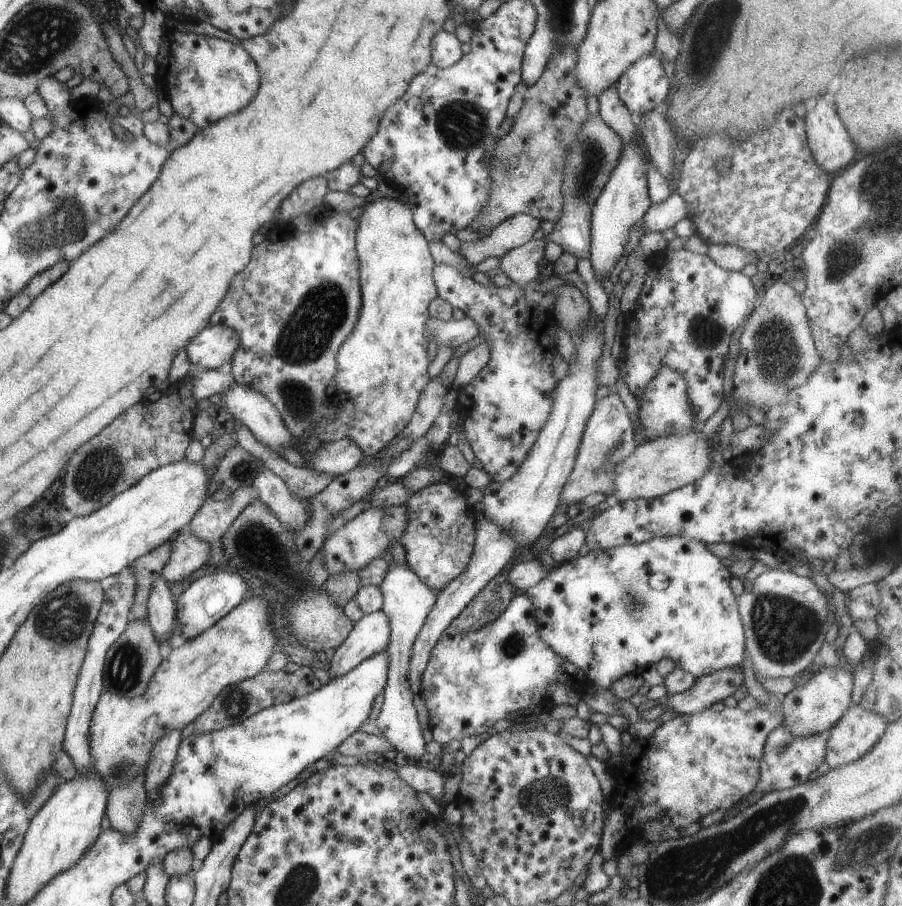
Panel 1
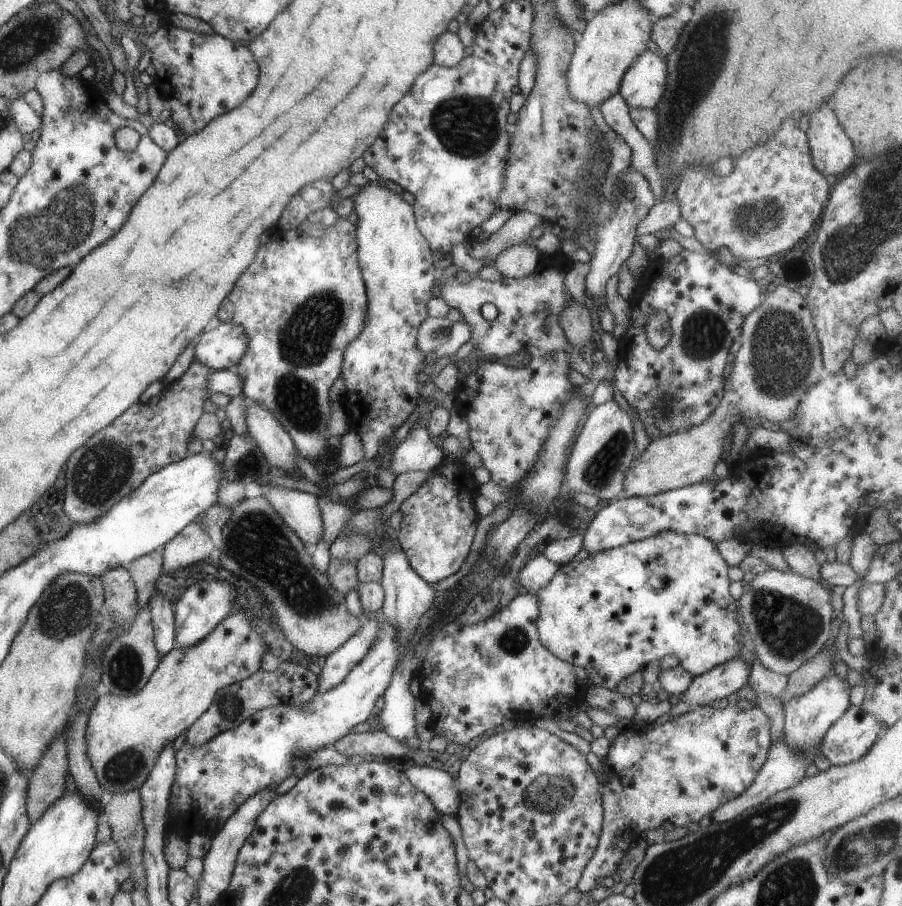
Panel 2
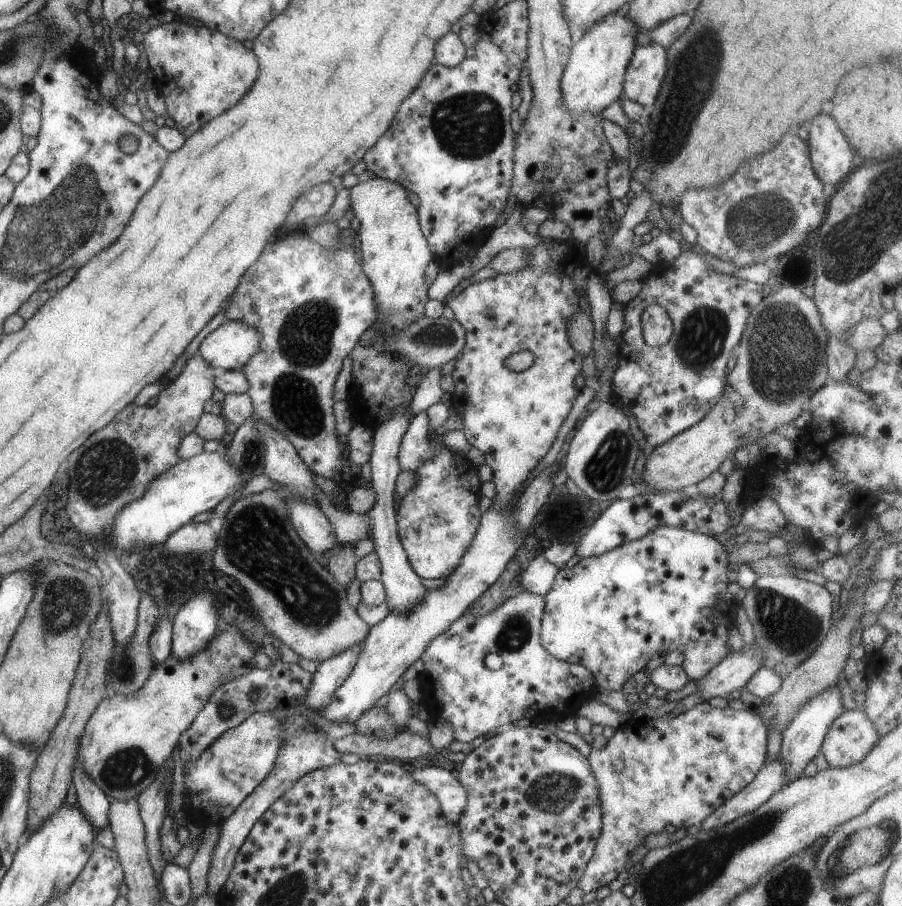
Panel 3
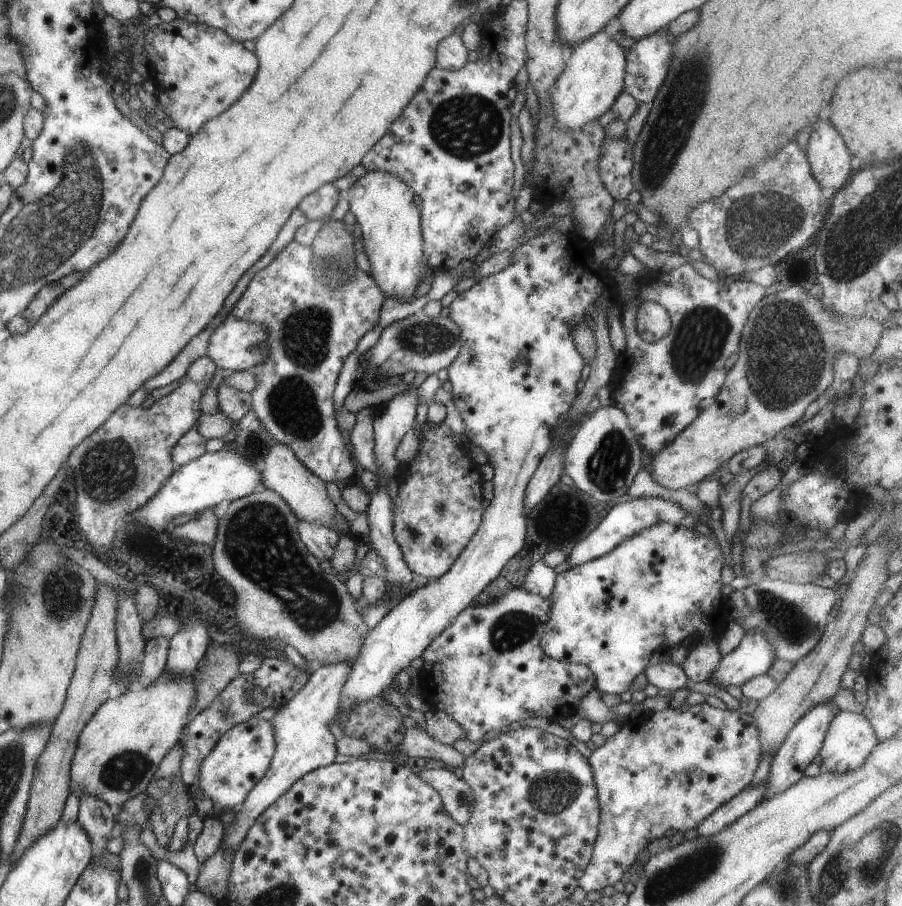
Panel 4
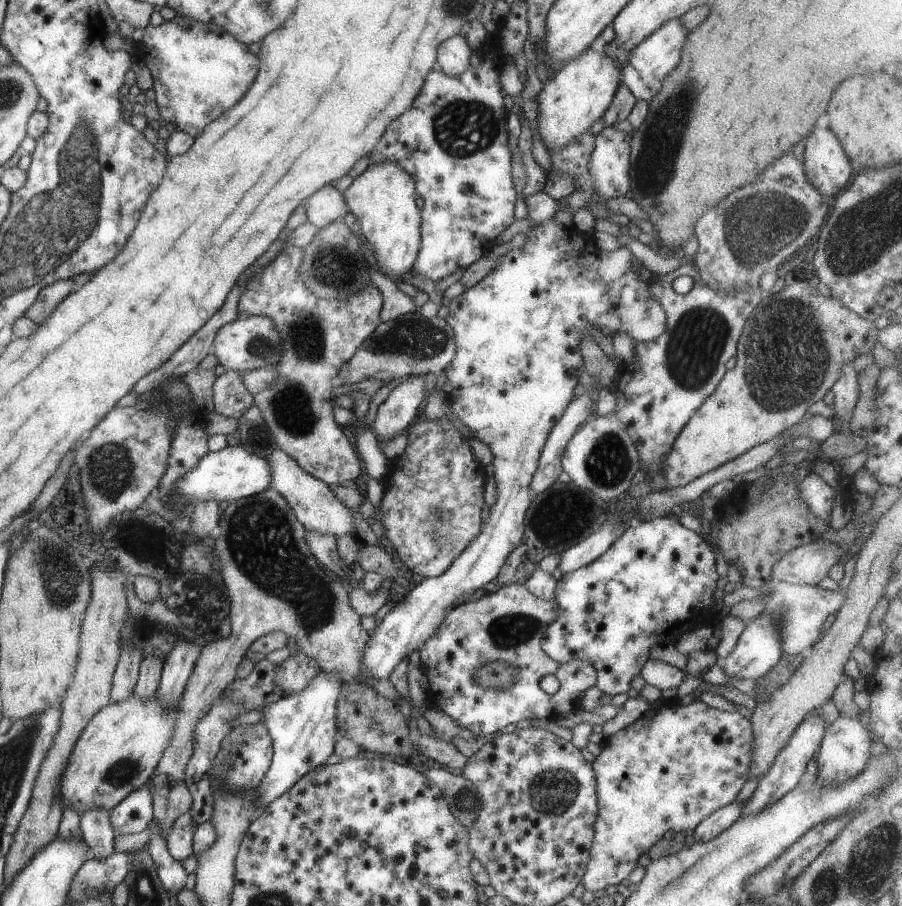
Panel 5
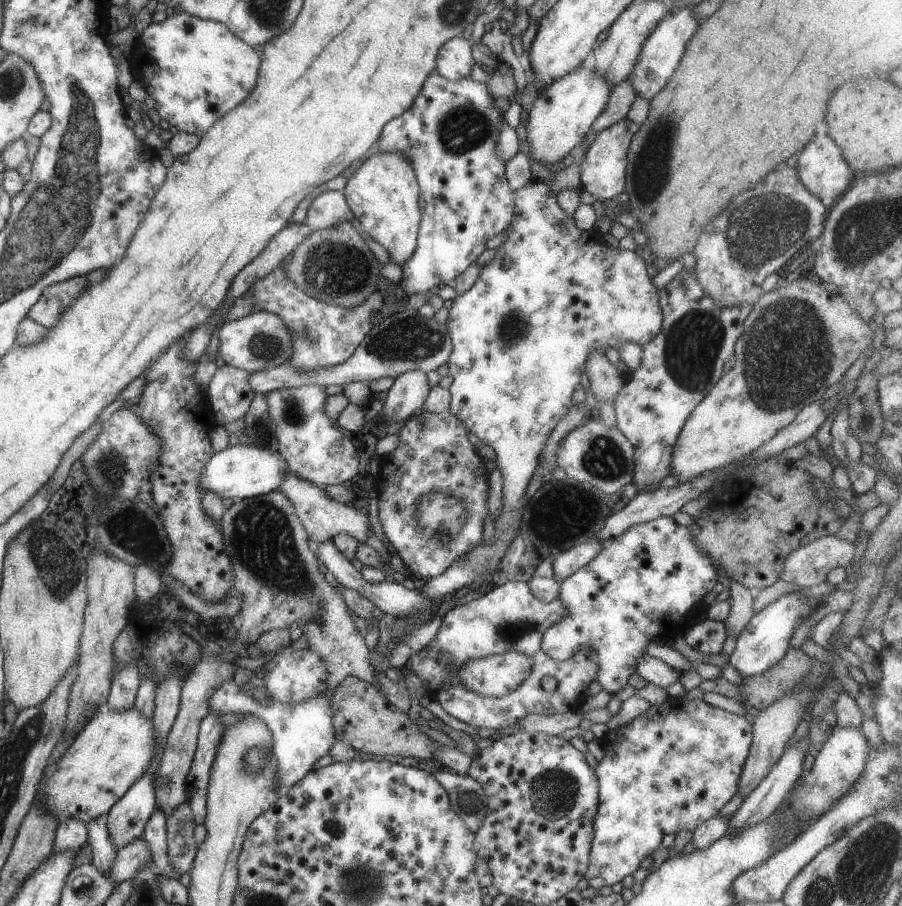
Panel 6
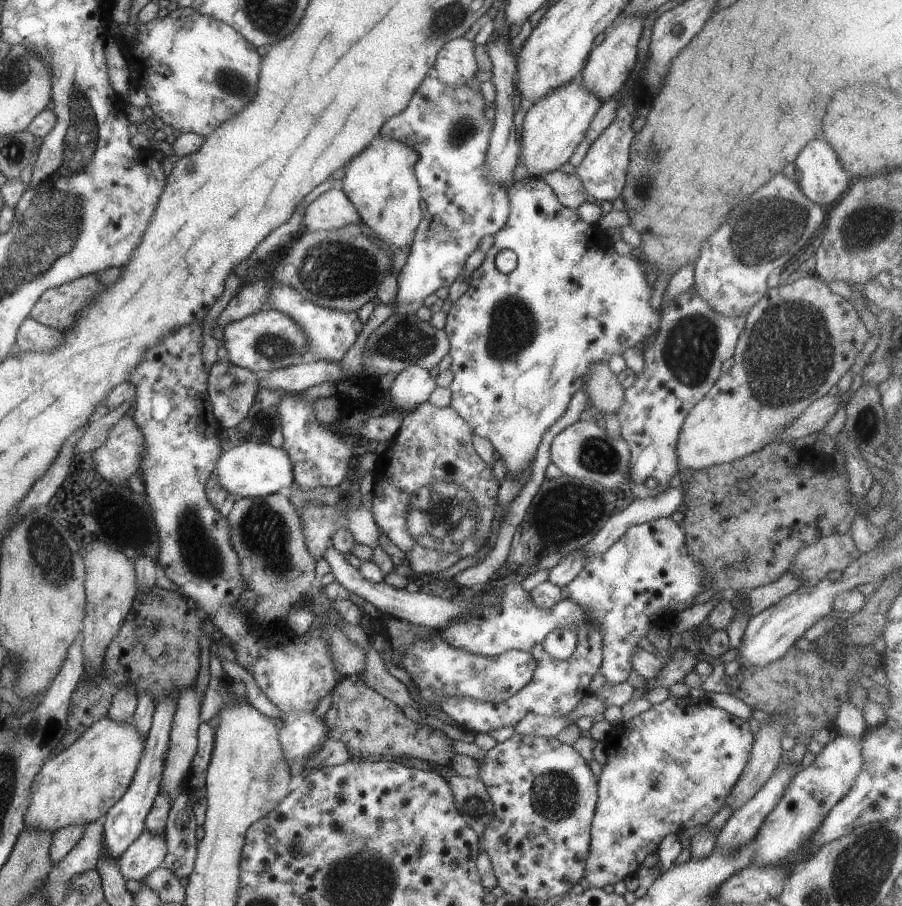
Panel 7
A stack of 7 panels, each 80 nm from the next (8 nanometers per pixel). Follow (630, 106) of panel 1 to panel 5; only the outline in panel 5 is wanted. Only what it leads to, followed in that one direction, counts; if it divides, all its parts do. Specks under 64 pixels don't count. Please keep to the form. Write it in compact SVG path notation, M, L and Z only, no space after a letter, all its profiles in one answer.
M675 17L661 23L661 26L632 48L620 70L620 82L637 100L641 99L649 103L655 96L662 85L662 80L679 64L682 46L688 32L679 17Z

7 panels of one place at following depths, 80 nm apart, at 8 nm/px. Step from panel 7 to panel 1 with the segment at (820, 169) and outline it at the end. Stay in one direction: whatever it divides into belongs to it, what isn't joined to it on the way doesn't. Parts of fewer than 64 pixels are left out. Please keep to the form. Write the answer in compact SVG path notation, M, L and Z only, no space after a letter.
M819 98L813 106L811 112L805 114L805 132L809 150L811 151L813 160L822 168L829 176L837 174L843 170L856 151L853 141L847 135L843 123L835 114L835 106L823 98Z

